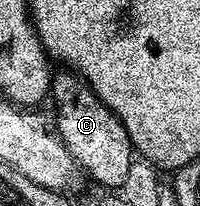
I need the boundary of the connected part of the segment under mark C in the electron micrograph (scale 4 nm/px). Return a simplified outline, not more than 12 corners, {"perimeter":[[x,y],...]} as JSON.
{"perimeter":[[76,71],[53,74],[55,134],[77,168],[120,188],[126,125]]}

